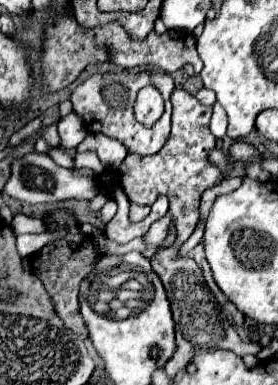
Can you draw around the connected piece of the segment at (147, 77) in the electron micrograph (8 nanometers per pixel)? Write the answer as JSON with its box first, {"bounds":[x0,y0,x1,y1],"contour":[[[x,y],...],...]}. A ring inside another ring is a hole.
{"bounds":[70,70,175,156],"contour":[[[123,70],[123,72],[91,76],[89,81],[85,81],[85,85],[79,85],[73,91],[70,101],[74,112],[77,112],[85,120],[85,124],[89,124],[87,126],[89,132],[115,138],[115,140],[127,144],[129,152],[139,152],[141,156],[147,156],[147,154],[151,156],[151,154],[157,154],[163,148],[163,144],[167,142],[169,132],[171,132],[171,100],[169,100],[169,96],[171,96],[173,88],[175,88],[173,78],[165,72],[157,74],[157,72],[149,72],[149,70]],[[147,84],[155,86],[165,100],[165,112],[151,128],[137,122],[135,114],[133,114],[135,96]],[[91,124],[97,124],[97,126],[91,126]]]}

